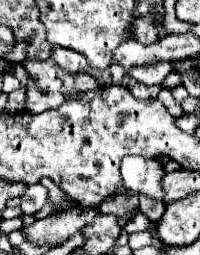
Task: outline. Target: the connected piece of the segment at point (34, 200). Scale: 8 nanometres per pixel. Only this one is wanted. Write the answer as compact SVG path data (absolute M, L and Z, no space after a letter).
M40 183L38 185L28 185L24 195L20 197L20 207L26 215L36 215L46 203L48 203L48 189L42 187Z

